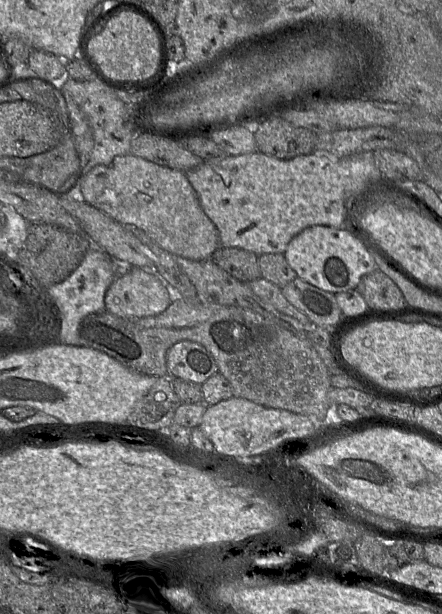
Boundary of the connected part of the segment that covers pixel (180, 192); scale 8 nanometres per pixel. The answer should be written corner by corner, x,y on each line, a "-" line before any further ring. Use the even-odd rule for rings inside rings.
127,154
110,163
97,165
81,179
85,202
103,211
122,225
143,230
168,252
199,261
211,258
220,247
219,233
202,209
185,172
161,166

